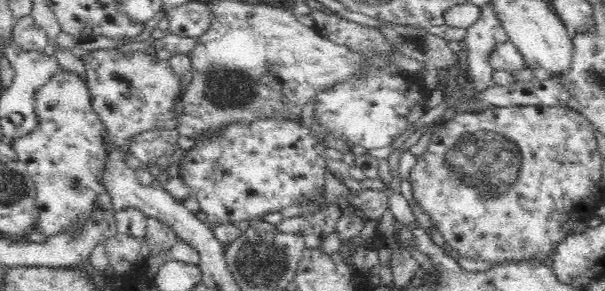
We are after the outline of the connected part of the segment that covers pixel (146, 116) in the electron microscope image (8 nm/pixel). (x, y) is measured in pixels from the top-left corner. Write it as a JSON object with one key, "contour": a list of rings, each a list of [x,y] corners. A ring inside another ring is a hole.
{"contour":[[[102,49],[85,52],[81,58],[86,69],[86,86],[90,92],[93,111],[103,122],[108,138],[121,150],[118,158],[123,159],[127,152],[127,144],[131,136],[151,130],[151,128],[177,128],[178,118],[174,115],[177,101],[181,102],[180,78],[171,71],[168,62],[158,60],[155,50],[135,52],[135,54],[120,54],[116,49]]]}

